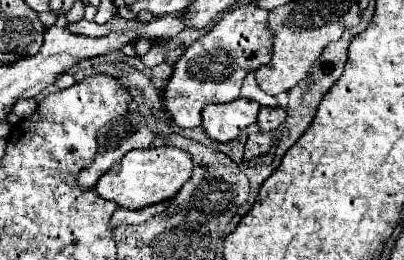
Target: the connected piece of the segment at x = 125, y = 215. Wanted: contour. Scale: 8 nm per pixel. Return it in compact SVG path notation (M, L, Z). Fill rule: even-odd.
M166 200L166 202L158 202L158 204L152 204L152 206L146 206L142 210L124 210L124 208L118 208L116 214L112 216L112 226L120 226L120 224L140 224L140 222L146 222L148 218L152 218L154 214L160 214L164 212L168 206L170 206L172 200Z

